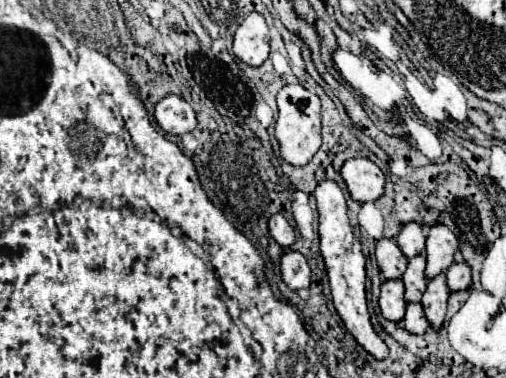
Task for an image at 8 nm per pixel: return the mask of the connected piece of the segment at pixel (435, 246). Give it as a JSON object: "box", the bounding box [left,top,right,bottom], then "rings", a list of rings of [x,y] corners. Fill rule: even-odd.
{"box":[425,225,457,279],"rings":[[[433,225],[427,235],[427,269],[425,277],[431,279],[445,271],[453,263],[453,253],[457,249],[457,237],[445,225]]]}

